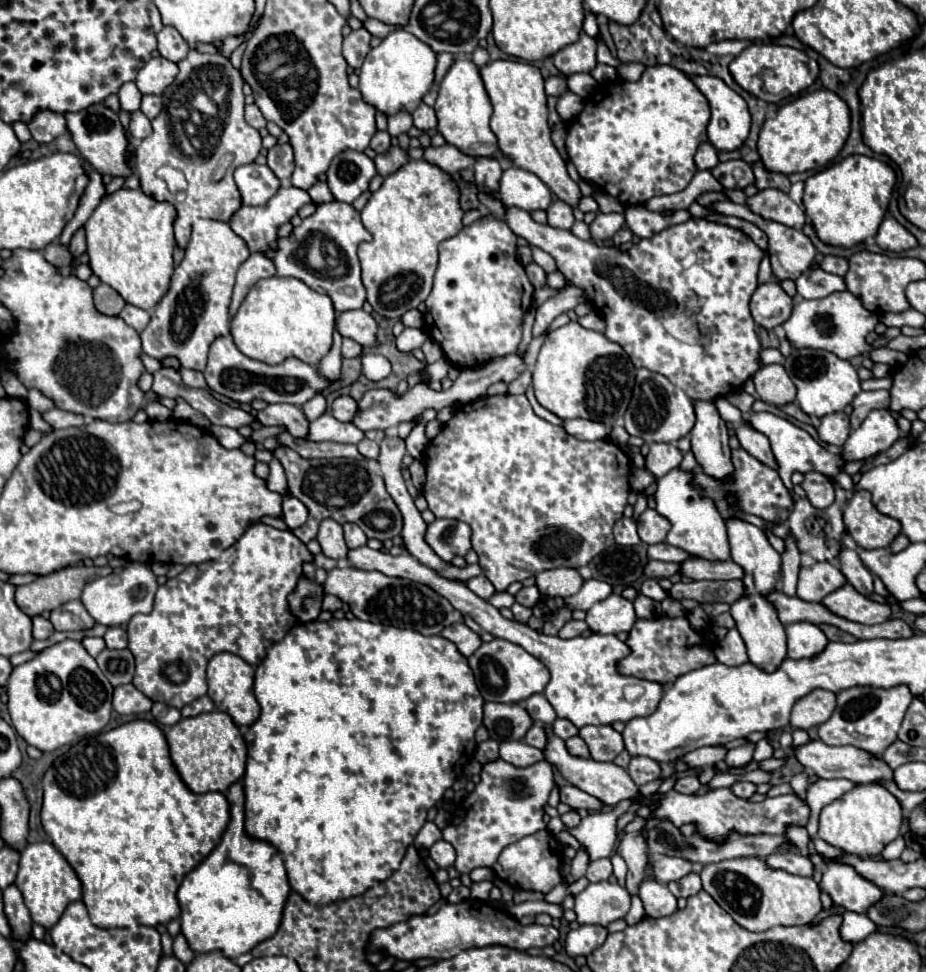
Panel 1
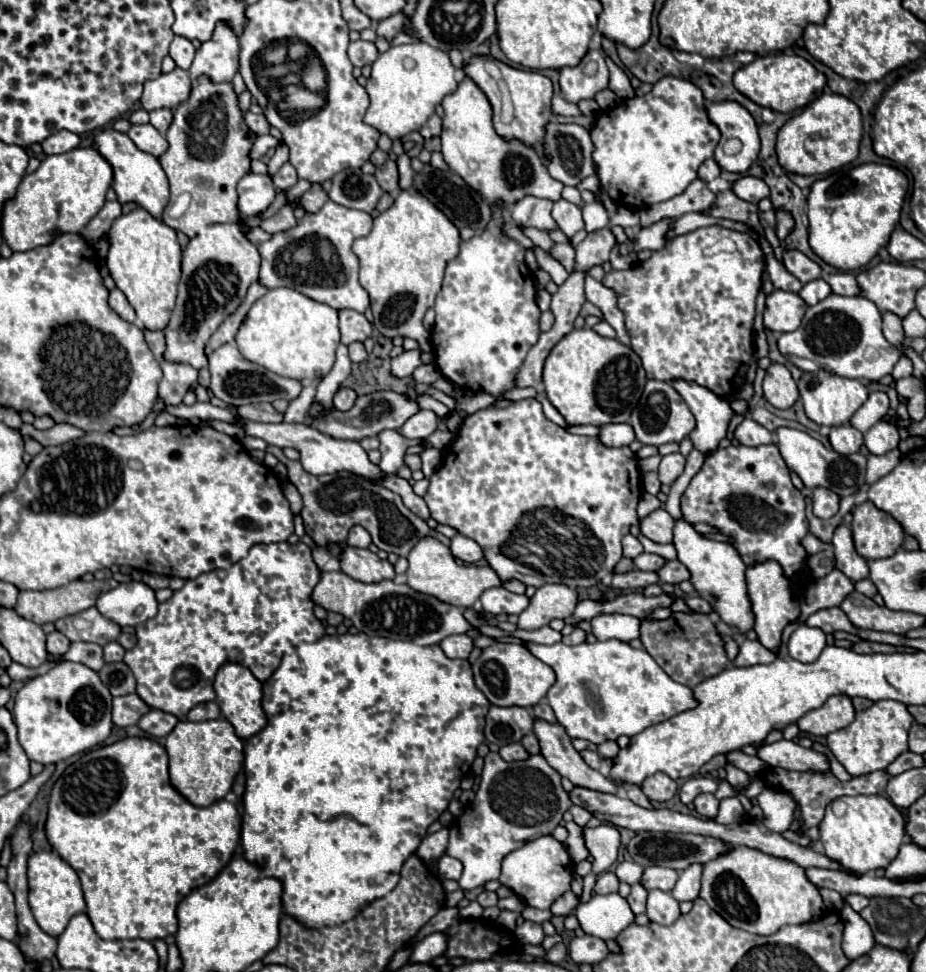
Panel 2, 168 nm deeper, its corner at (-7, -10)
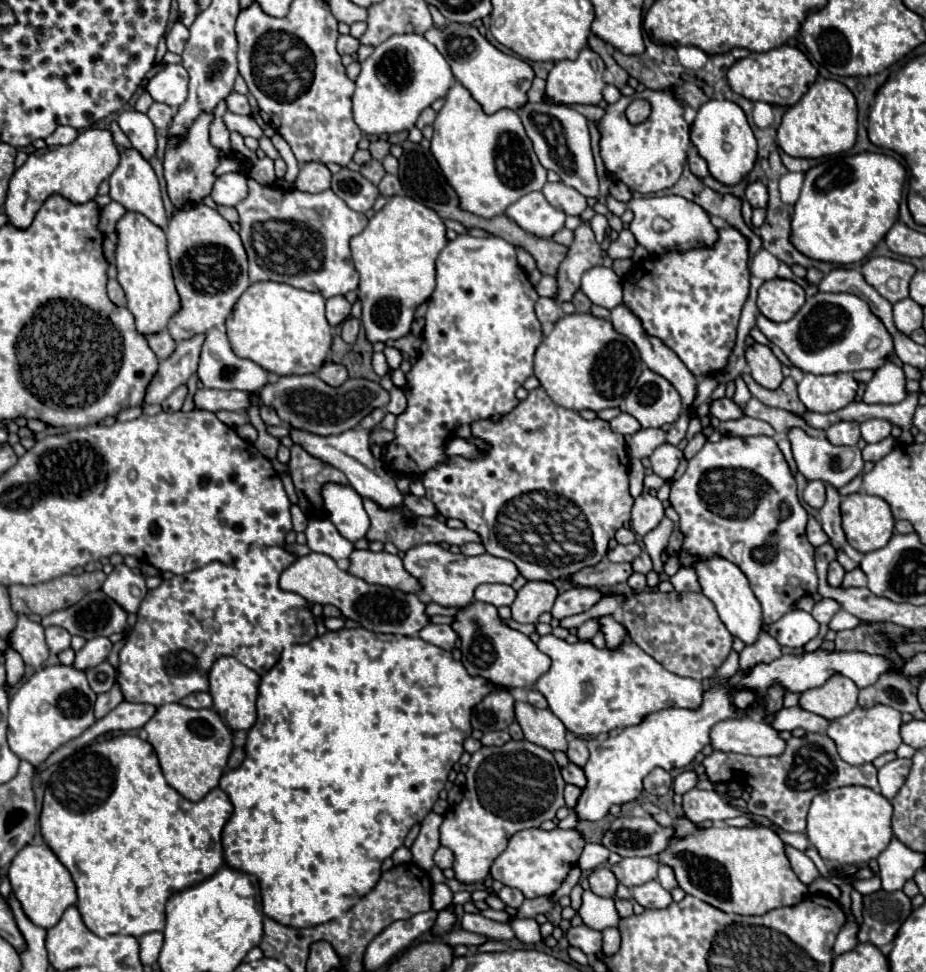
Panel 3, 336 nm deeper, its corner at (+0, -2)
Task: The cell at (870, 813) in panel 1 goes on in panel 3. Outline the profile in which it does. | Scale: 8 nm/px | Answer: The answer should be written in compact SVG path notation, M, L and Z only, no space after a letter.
M843 786L827 792L827 800L823 800L823 796L813 798L807 814L807 838L827 862L841 866L867 864L877 858L893 838L891 814L893 808L885 796L863 786Z

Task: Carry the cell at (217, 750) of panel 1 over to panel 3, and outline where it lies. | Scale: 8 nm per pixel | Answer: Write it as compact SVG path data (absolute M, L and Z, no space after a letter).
M163 704L155 710L155 716L143 726L143 730L147 732L147 742L157 752L167 784L183 798L197 802L219 784L233 750L233 738L231 730L215 710L193 710L181 704Z

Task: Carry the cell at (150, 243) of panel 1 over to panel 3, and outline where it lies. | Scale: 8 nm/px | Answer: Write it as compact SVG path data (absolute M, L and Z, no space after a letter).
M125 212L125 216L117 222L117 280L127 294L127 308L135 316L135 326L141 336L159 334L167 328L167 322L181 308L181 298L173 284L171 264L167 256L167 240L165 232L149 222L143 214Z

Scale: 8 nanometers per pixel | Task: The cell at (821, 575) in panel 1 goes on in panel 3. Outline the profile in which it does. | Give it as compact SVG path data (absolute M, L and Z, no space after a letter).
M833 560L831 564L829 564L829 584L831 586L841 586L841 582L843 582L843 576L845 576L845 570L843 570L843 566L837 562L837 560Z

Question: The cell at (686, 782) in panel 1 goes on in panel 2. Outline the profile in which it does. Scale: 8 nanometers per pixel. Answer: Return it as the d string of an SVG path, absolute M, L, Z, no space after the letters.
M698 794L694 800L694 806L698 810L698 814L714 818L718 812L718 800L714 798L714 794Z

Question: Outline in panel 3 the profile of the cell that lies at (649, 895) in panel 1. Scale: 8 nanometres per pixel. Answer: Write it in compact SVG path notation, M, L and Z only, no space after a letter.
M657 880L635 886L631 894L633 894L633 900L639 902L643 908L667 908L673 902L671 894Z

